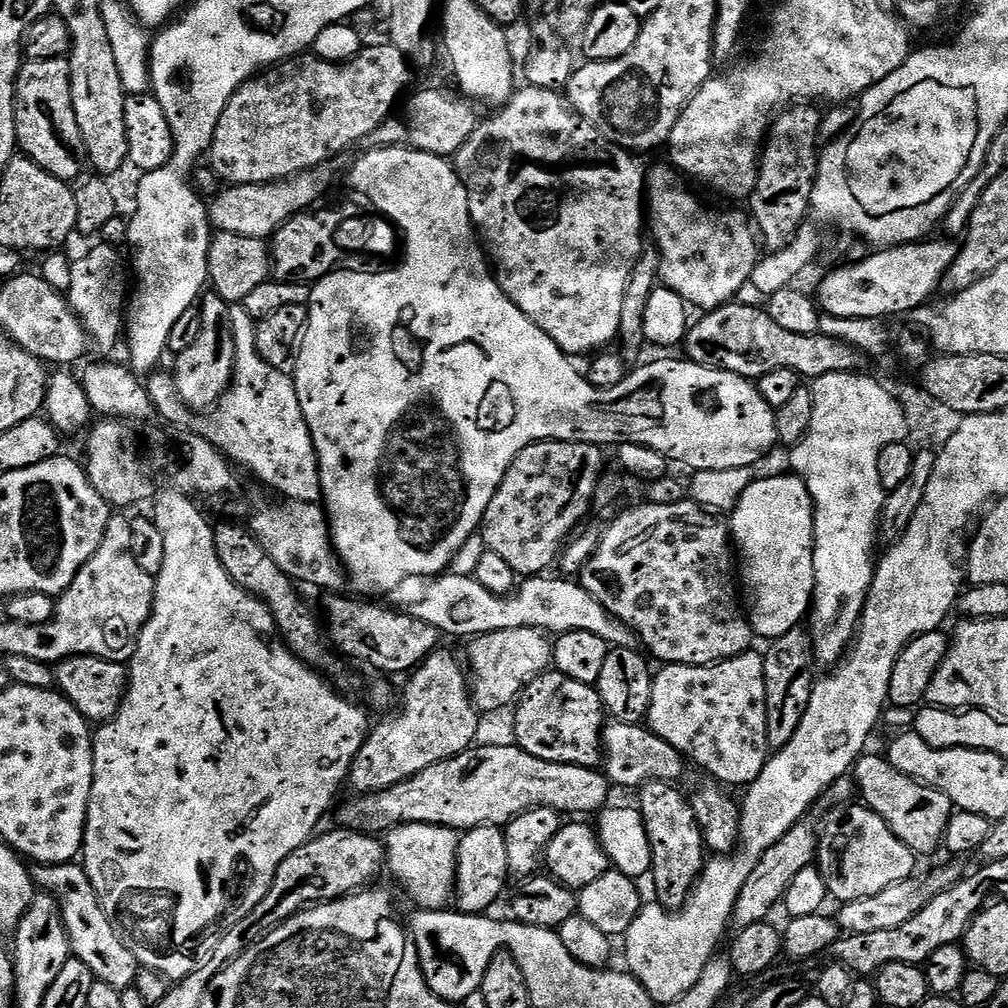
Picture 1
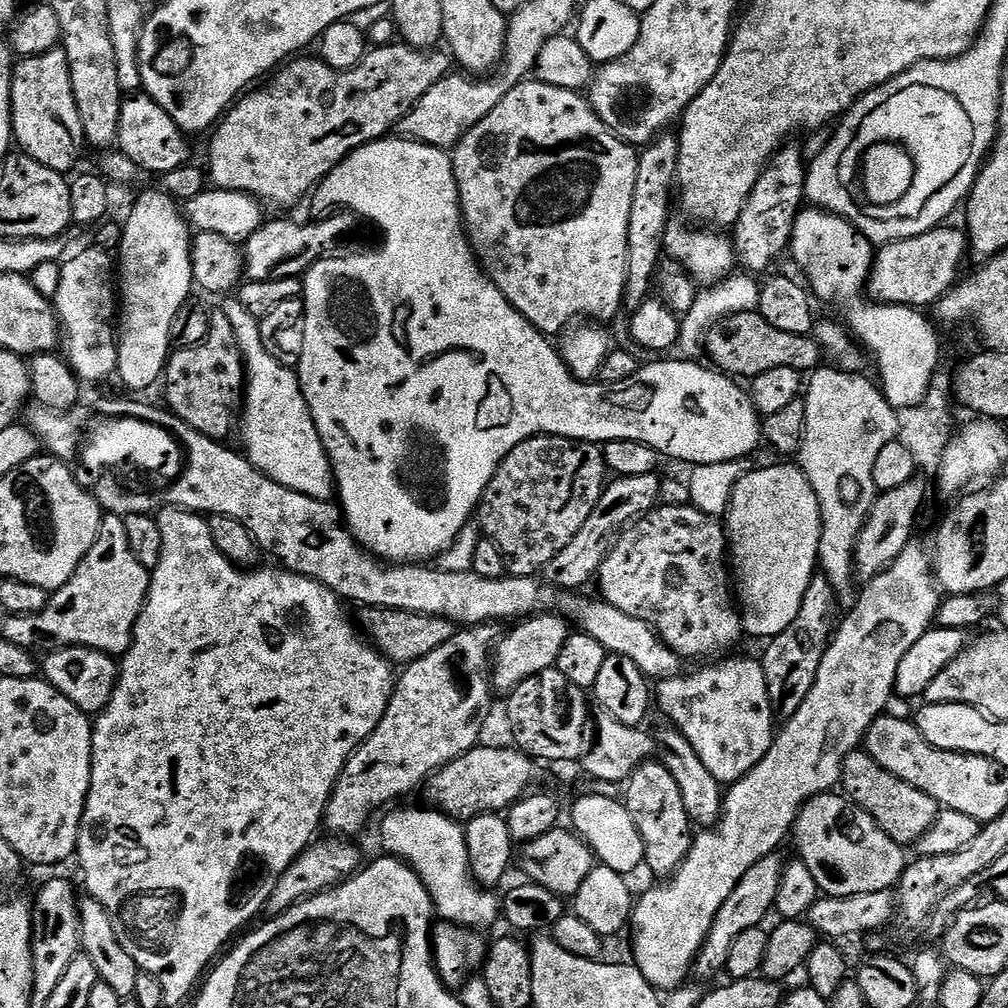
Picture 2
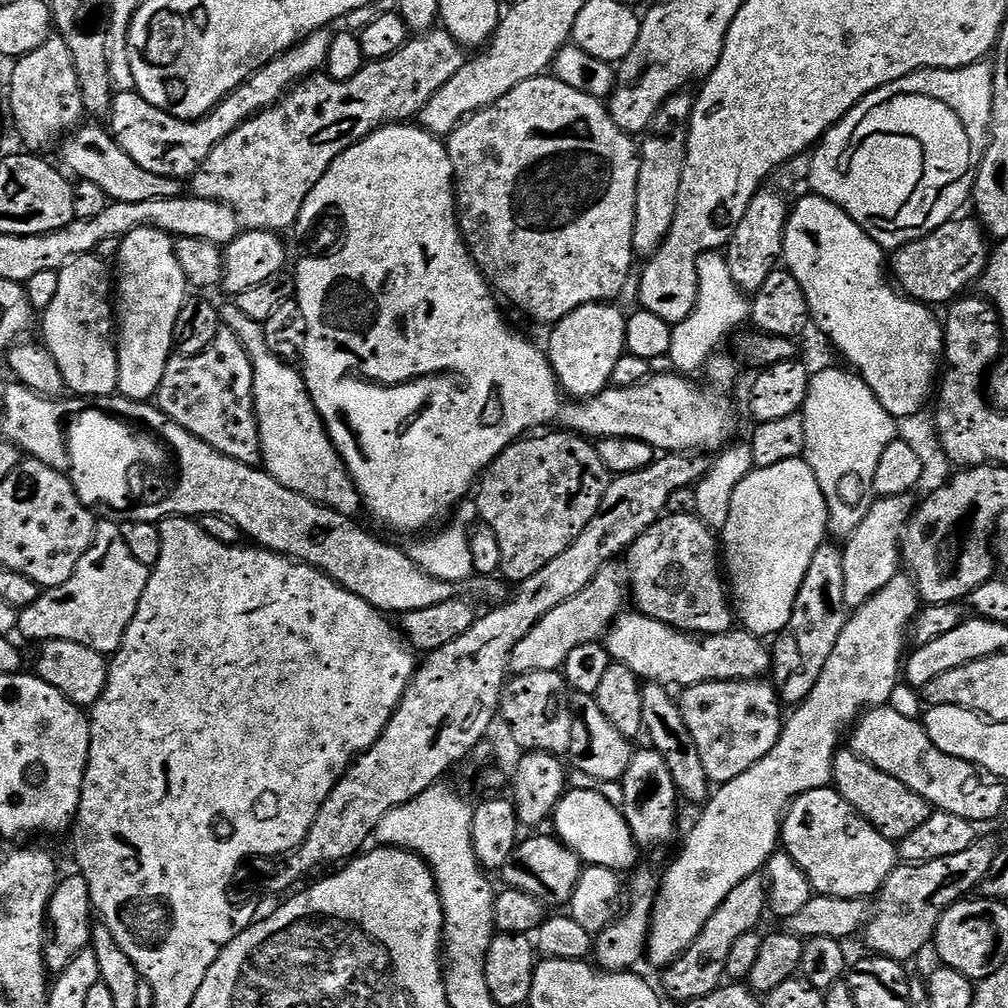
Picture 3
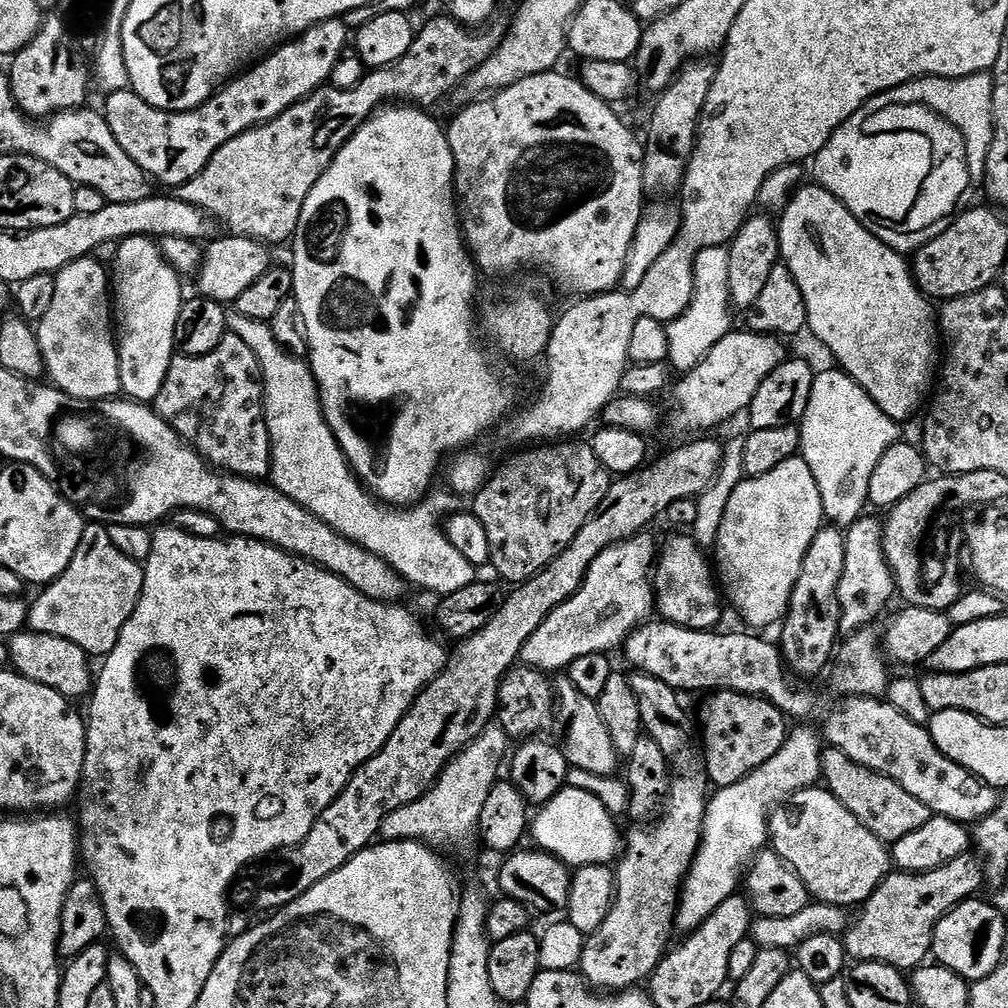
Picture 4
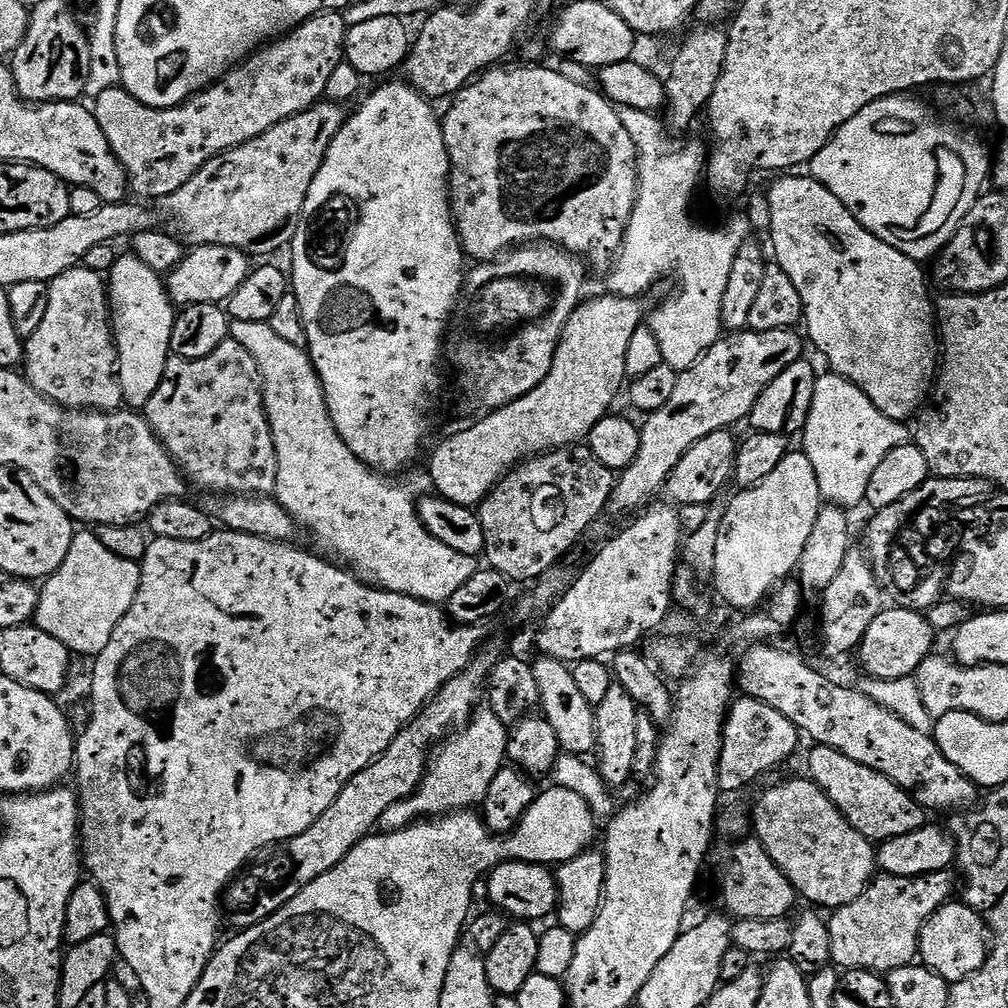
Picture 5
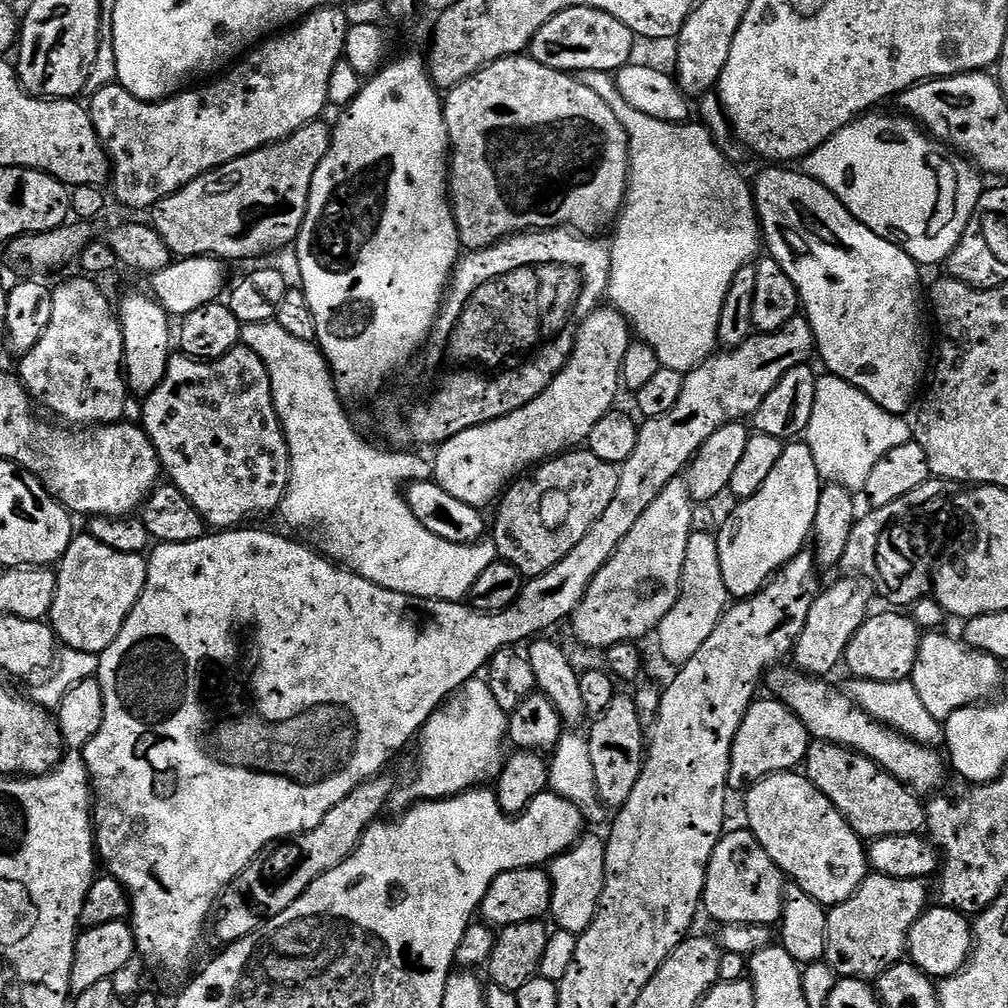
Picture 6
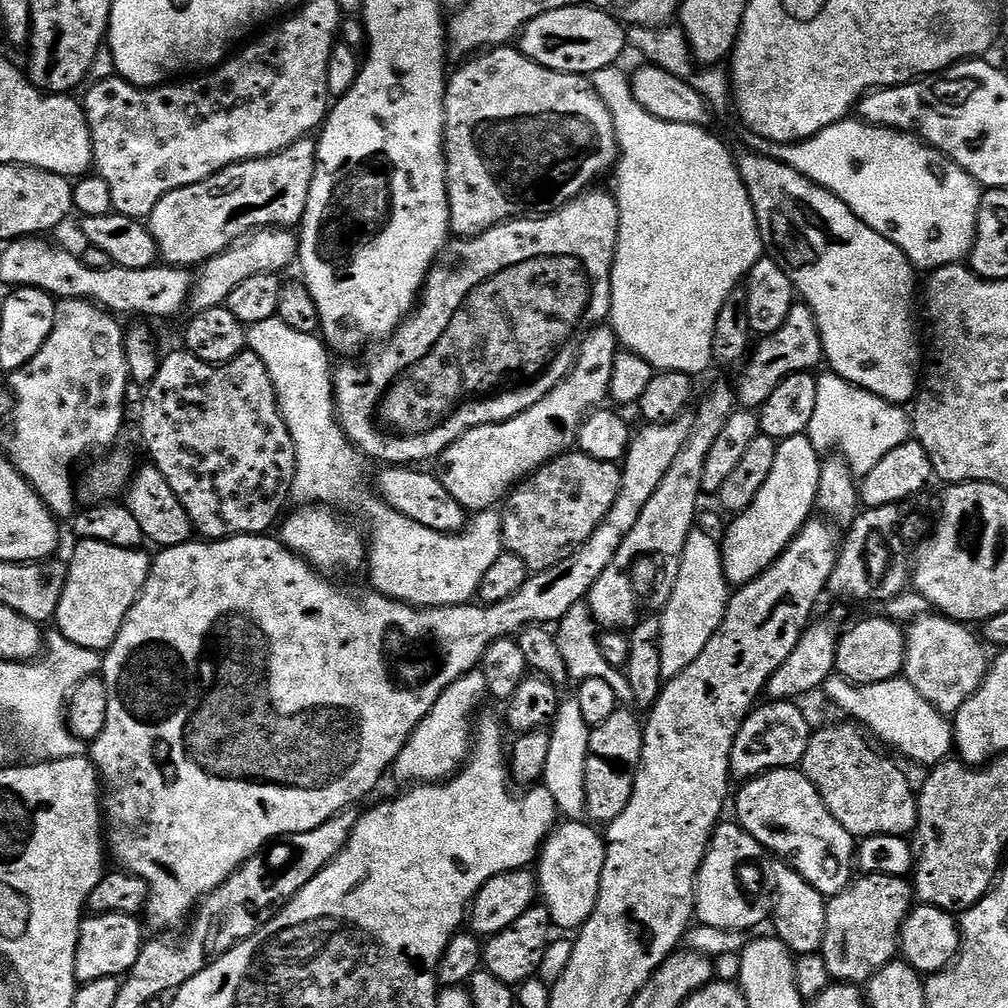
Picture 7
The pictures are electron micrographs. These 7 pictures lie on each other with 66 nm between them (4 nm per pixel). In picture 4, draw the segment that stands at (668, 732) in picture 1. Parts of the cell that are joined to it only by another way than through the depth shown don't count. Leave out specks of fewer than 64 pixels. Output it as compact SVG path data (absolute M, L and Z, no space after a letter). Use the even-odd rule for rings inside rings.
M716 690L708 698L700 708L700 724L704 727L703 767L716 788L734 786L734 782L742 782L746 774L758 770L762 762L770 762L782 750L790 724L778 706L760 696Z

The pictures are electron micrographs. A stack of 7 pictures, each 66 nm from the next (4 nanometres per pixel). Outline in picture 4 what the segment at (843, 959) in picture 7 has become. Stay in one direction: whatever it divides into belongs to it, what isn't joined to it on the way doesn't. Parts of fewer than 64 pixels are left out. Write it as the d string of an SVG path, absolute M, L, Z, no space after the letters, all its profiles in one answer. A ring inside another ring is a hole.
M976 854L959 856L954 858L954 862L946 862L946 866L938 866L929 872L889 871L888 877L874 890L874 894L864 901L859 909L860 917L857 920L855 917L843 933L845 953L856 962L886 962L901 970L915 970L932 956L932 935L940 919L957 904L973 899L979 893L976 891L985 884L984 865Z

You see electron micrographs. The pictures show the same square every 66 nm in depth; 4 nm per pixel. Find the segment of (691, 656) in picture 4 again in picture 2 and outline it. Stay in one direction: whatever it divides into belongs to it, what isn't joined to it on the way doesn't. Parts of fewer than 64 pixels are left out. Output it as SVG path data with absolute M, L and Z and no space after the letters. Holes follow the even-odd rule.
M584 594L561 596L564 597L560 600L559 611L579 631L585 632L590 638L595 638L597 642L602 642L602 646L609 654L630 658L649 681L659 682L669 680L671 676L681 675L682 657L674 650L670 650L670 646L666 646L664 639L650 625L642 622L642 618L630 618L630 614L622 614L618 606L610 606L602 598L587 600Z

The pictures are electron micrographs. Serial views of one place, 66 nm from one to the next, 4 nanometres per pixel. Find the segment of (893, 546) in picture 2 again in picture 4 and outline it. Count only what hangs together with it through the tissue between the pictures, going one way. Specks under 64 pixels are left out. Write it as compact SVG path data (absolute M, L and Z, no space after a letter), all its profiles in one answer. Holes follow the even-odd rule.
M865 514L853 524L847 525L846 566L842 566L842 582L838 582L838 606L840 607L840 631L855 634L876 619L884 607L897 595L897 579L889 564L883 546L884 525L871 514Z

